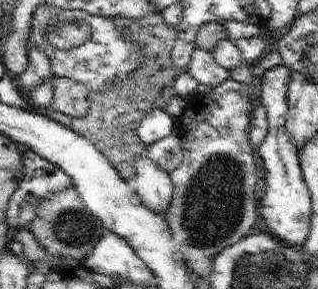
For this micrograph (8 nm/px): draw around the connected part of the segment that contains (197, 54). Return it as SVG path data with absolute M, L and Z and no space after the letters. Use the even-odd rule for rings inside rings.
M194 46L187 72L202 85L216 87L230 77L230 70L214 61L212 52Z

